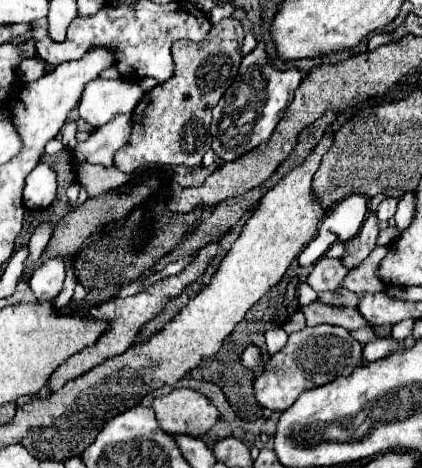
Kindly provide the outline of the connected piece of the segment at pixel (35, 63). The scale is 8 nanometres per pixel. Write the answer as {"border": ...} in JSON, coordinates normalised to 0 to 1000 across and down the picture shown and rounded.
{"border":[[[76,122],[76,126],[57,126],[43,143],[43,165],[52,177],[71,177],[71,173],[85,173],[104,160],[109,152],[109,139],[100,126],[90,122]]]}

